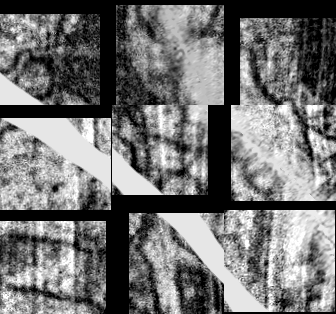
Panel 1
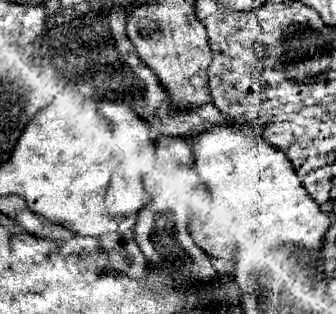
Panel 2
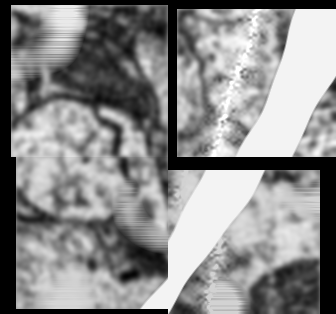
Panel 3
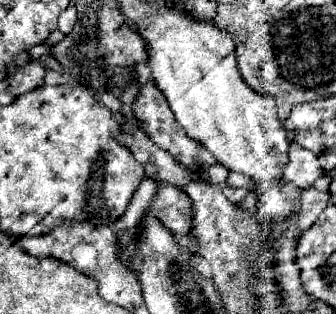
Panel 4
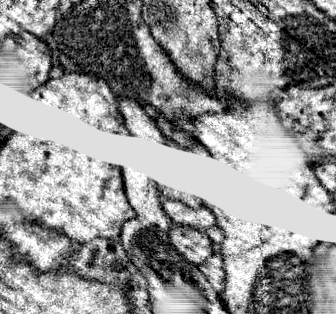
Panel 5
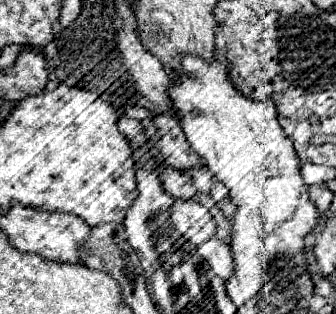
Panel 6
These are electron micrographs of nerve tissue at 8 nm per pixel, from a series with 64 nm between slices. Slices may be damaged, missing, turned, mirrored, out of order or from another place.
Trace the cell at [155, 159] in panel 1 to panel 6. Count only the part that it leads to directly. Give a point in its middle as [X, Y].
[179, 186]

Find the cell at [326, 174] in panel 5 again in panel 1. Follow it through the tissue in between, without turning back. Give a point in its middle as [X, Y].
[335, 169]

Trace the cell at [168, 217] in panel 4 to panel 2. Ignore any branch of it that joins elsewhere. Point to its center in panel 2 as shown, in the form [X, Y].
[209, 231]

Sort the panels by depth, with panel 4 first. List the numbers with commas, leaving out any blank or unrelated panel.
4, 1, 6, 5, 2, 3

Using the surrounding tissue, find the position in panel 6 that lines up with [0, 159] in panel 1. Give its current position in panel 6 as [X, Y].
[9, 129]

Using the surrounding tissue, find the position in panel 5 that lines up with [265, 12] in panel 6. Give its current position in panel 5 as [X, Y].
[266, 9]

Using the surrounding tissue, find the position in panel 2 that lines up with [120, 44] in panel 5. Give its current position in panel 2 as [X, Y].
[107, 60]

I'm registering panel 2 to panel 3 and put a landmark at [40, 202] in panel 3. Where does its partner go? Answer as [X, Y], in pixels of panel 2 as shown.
[58, 216]

